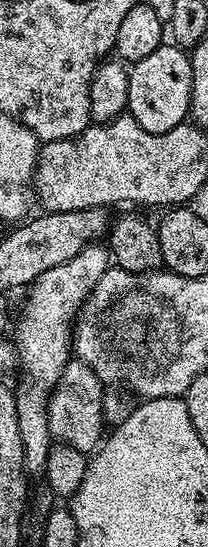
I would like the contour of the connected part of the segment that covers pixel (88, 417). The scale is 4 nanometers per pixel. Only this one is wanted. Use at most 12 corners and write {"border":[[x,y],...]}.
{"border":[[70,359],[49,398],[49,435],[89,454],[107,432],[106,389]]}

